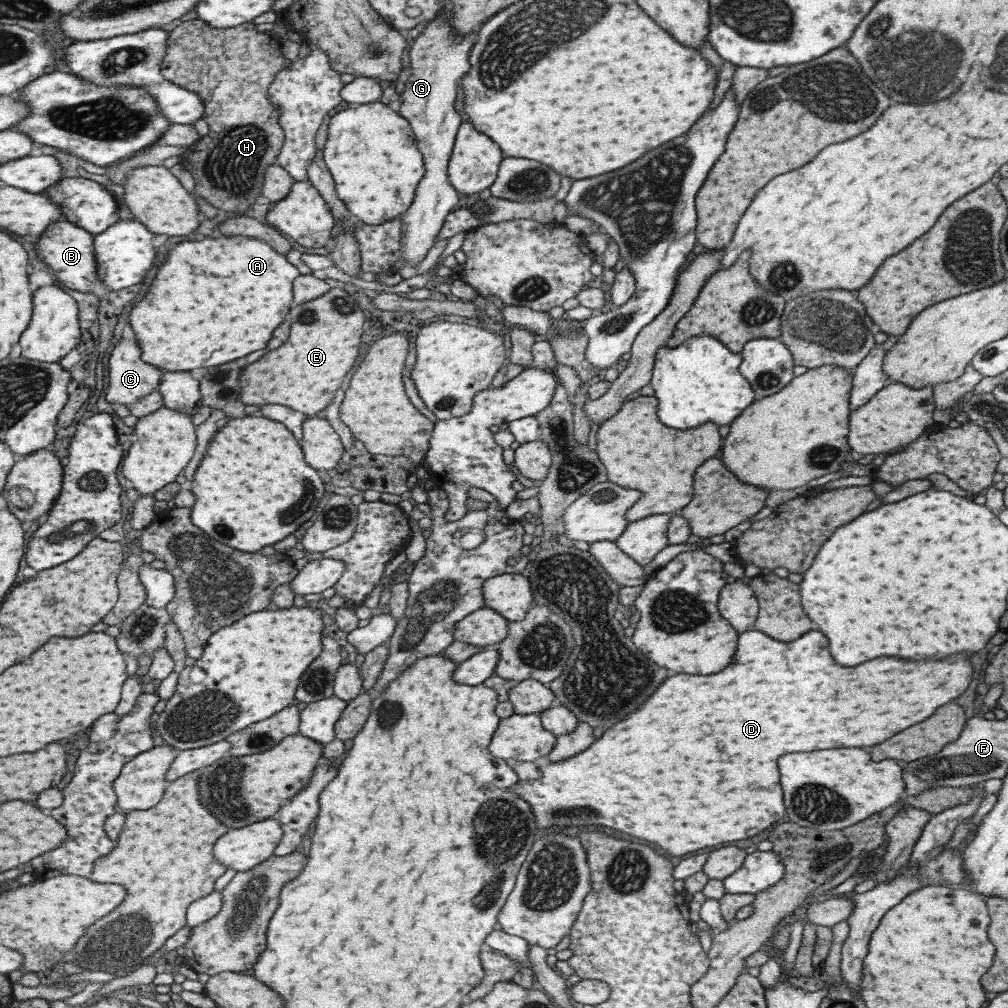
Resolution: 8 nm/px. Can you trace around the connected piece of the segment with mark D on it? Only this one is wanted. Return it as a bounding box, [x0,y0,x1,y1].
[512,630,971,857]

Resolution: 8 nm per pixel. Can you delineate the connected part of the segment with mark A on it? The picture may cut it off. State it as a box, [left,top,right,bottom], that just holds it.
[131,236,301,372]

